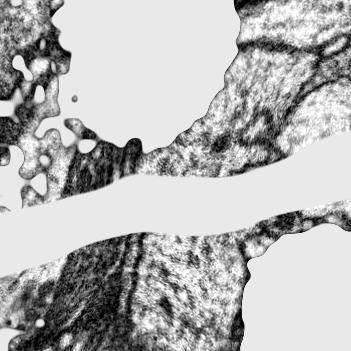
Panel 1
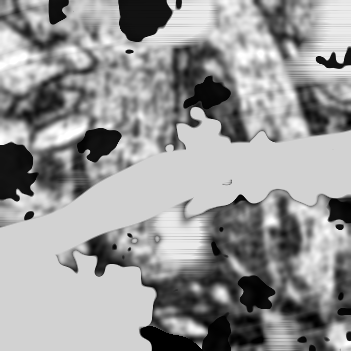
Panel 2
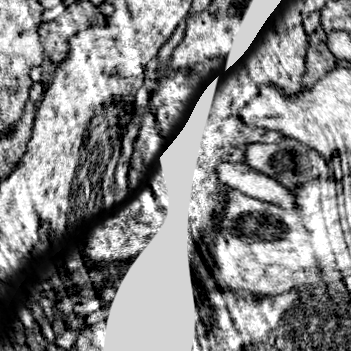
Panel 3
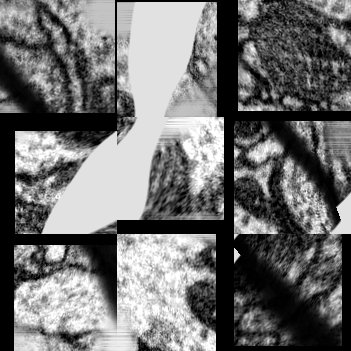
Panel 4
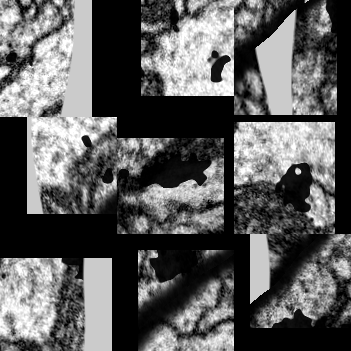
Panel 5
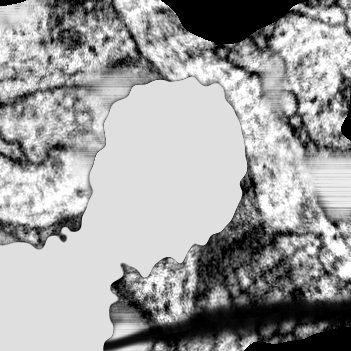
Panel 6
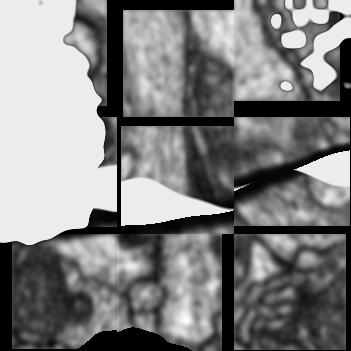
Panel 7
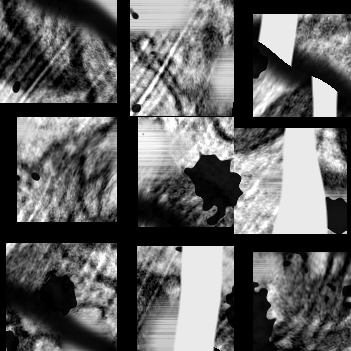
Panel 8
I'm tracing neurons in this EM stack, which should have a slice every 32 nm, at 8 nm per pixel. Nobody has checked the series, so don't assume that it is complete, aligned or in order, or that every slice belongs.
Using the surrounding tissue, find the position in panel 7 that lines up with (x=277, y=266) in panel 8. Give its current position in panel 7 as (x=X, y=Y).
(x=216, y=261)

